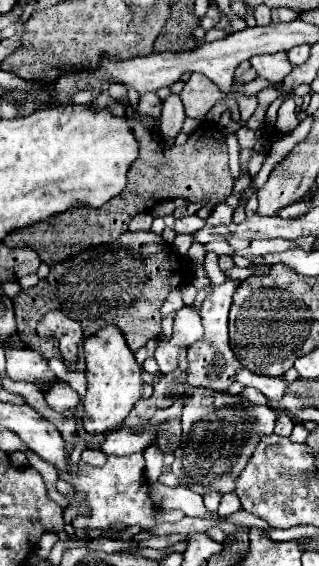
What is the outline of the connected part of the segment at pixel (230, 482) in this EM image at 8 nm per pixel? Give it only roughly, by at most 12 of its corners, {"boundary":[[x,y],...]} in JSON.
{"boundary":[[188,386],[172,470],[196,494],[234,492],[266,404]]}

